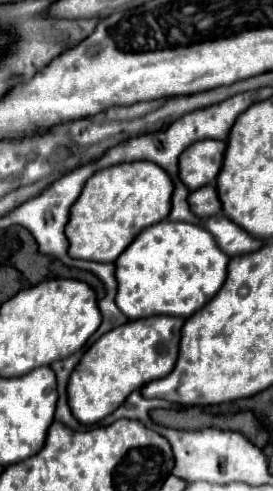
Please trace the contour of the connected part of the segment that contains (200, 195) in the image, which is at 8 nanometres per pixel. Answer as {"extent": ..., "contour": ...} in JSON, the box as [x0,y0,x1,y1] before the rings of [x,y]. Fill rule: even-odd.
{"extent":[188,186,222,218],"contour":[[[202,186],[200,190],[190,192],[188,196],[188,204],[192,214],[196,214],[198,218],[210,218],[212,214],[218,214],[222,210],[216,188],[214,186]]]}

